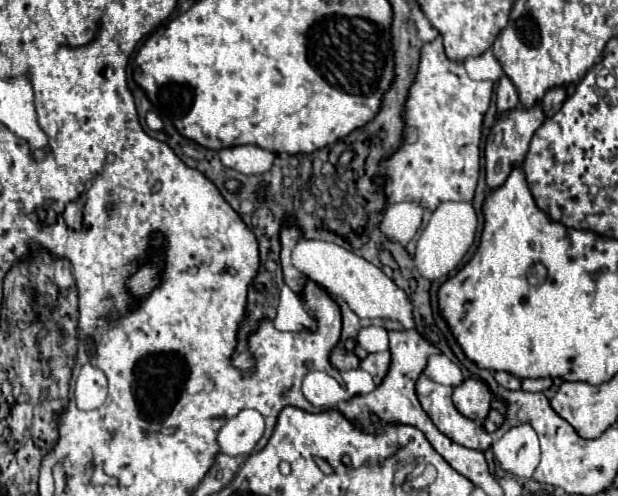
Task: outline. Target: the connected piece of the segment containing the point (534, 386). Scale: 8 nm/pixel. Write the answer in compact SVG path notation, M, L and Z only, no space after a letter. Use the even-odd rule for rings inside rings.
M525 379L523 381L523 391L531 391L531 393L539 393L539 391L547 391L551 387L551 379Z

